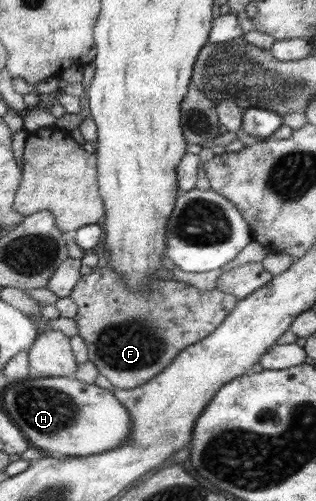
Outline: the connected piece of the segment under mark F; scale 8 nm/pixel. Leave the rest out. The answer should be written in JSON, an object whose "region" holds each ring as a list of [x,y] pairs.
{"region":[[[105,265],[82,275],[69,298],[76,305],[74,321],[86,345],[88,361],[117,389],[143,385],[185,347],[207,337],[235,307],[234,295],[213,288],[201,291],[177,280],[151,280],[151,292],[129,292],[123,278]]]}

